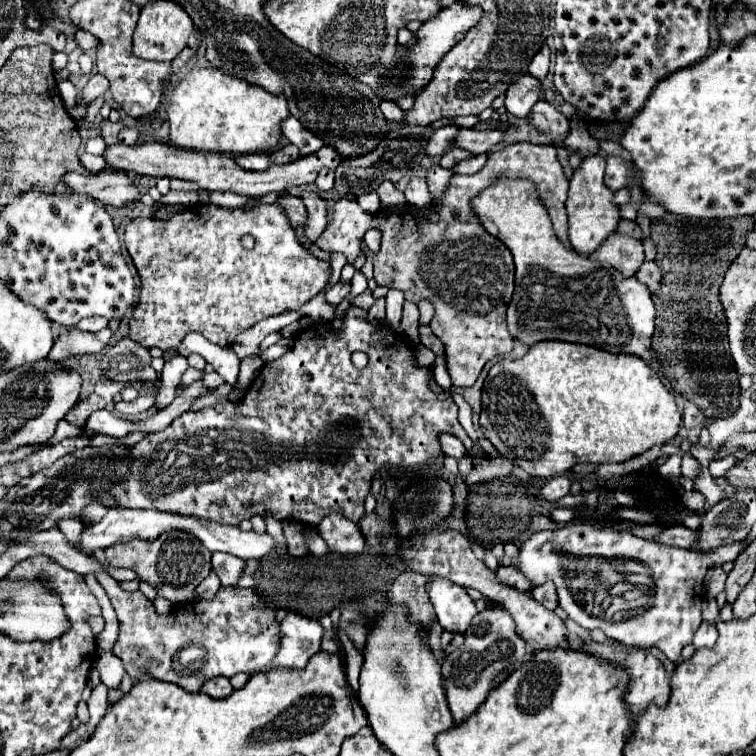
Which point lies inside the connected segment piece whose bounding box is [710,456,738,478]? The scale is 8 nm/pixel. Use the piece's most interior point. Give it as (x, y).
(718, 468)

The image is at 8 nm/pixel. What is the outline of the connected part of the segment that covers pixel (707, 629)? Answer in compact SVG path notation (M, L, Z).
M702 622L694 634L694 648L712 648L718 640L718 630L710 622Z

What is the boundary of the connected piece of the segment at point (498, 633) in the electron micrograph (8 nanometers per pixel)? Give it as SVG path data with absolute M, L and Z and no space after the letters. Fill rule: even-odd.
M500 606L484 608L482 612L476 614L476 618L472 620L472 626L466 630L464 644L444 658L442 678L444 678L448 706L452 710L456 724L464 722L464 718L472 716L484 704L492 688L492 680L502 670L506 670L508 666L524 658L526 646L524 642L520 642L520 638L516 638L514 628L516 626L512 626L512 616L504 608Z

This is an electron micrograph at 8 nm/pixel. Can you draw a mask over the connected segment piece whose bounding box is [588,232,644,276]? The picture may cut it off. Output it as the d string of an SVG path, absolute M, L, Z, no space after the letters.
M614 232L604 244L604 248L596 250L588 258L612 264L616 270L622 272L622 276L634 276L644 262L644 248L640 240L634 240L630 236L620 236Z

